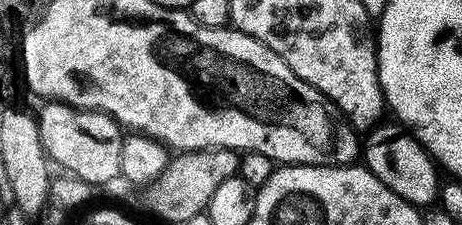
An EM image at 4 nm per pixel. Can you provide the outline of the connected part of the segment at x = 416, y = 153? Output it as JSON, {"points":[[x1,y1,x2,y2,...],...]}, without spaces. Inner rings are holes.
{"points":[[396,125,384,126,372,131,373,139,369,147,366,145,363,150,364,165,376,178,383,180,383,184,387,184,395,196,407,200,407,204,418,208,432,207,438,201,443,185,443,178,437,175,438,163,412,133,402,132]]}

